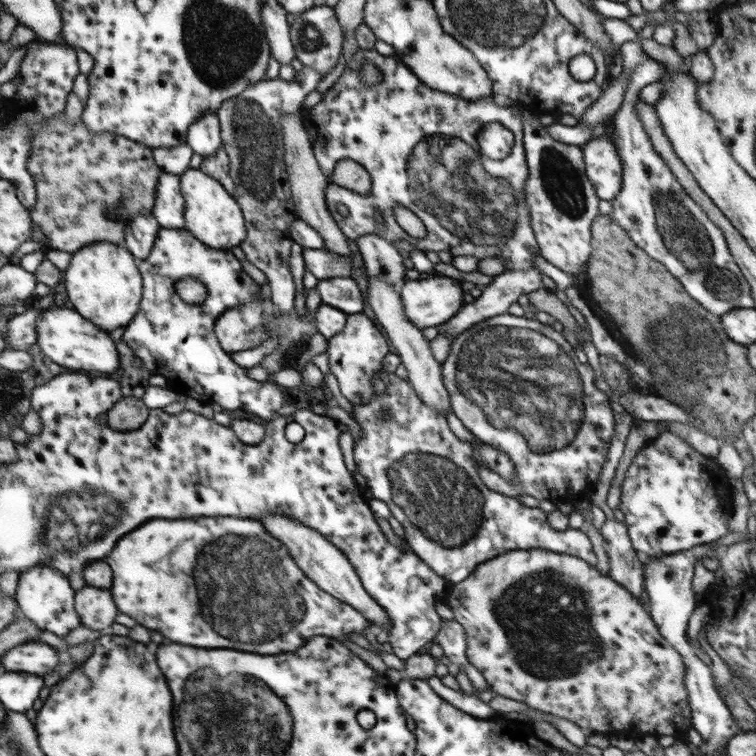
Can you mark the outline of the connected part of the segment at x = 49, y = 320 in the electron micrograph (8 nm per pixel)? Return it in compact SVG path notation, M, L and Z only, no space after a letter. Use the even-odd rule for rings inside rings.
M66 307L41 308L37 320L37 342L41 351L56 364L72 370L98 370L112 373L120 368L116 344L110 333L104 332L96 324L84 318L78 311Z

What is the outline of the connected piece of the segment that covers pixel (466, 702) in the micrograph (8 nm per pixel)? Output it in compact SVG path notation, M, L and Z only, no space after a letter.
M432 676L426 680L436 694L439 694L446 702L452 706L463 710L466 714L471 714L474 718L489 719L495 710L481 699L474 695L468 695L464 691L454 690L442 683L442 678Z

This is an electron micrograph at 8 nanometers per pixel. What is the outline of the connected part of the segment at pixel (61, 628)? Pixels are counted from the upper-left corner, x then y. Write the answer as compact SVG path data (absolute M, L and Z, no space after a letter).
M42 562L19 575L15 598L19 600L19 608L26 615L26 619L34 622L40 631L48 631L65 638L70 631L82 625L75 610L75 590L58 567Z

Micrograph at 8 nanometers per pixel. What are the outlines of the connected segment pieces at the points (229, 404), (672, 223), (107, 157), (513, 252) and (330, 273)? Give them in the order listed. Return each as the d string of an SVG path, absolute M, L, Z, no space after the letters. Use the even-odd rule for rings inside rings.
M160 227L148 258L137 262L137 268L143 278L142 298L135 317L125 326L122 340L132 348L135 356L147 366L150 375L158 374L167 380L168 389L179 395L186 395L199 403L218 403L224 411L248 411L266 421L278 416L278 411L286 404L279 385L272 380L256 381L246 375L247 369L238 365L231 353L225 351L215 335L216 319L228 309L247 305L254 299L266 296L270 291L256 284L253 278L244 272L231 250L218 250L205 246L192 233L184 229L165 229ZM184 277L196 277L204 283L207 295L202 304L188 304L175 291L174 283Z
M625 41L621 45L621 57L624 73L627 74L627 89L621 107L614 114L614 146L618 150L620 162L622 162L622 187L620 193L610 203L613 211L611 217L629 234L629 237L653 260L664 265L670 274L676 277L686 292L697 300L707 311L721 317L724 313L735 308L754 308L755 302L751 286L743 277L740 268L734 263L734 258L730 255L726 239L722 231L711 218L700 208L700 204L686 195L684 187L676 181L672 171L668 169L664 159L654 151L652 142L648 135L644 133L644 124L635 110L635 98L641 92L642 87L656 82L666 72L665 66L647 56L636 41Z
M65 112L55 114L55 116L52 116L52 119L50 119L50 116L44 119L36 115L31 115L30 120L28 120L28 126L28 132L30 132L30 138L32 139L29 169L30 174L35 177L36 191L38 192L38 202L31 208L31 215L34 219L31 240L39 242L46 250L61 250L70 254L79 251L84 245L91 245L93 242L113 242L114 244L126 247L124 245L125 230L127 228L127 222L131 221L131 216L139 215L140 213L151 214L153 206L156 205L156 188L162 170L156 165L153 150L150 147L133 142L131 139L114 135L113 133L92 135L92 132L88 131L88 127L84 125L82 118L76 124L71 125L67 121Z
M358 47L356 52L353 54L355 56L350 59L347 64L349 64L342 72L342 75L334 81L334 84L323 94L322 100L318 102L317 105L304 111L303 113L303 126L309 135L309 142L312 146L312 151L314 152L314 157L318 162L318 167L322 174L328 179L332 178L333 172L338 164L342 160L352 160L357 164L360 164L370 175L372 189L370 189L370 195L362 196L356 194L348 188L341 188L334 184L334 182L329 182L328 188L326 188L326 203L328 203L327 209L330 211L331 217L336 221L336 224L340 227L340 230L344 233L347 240L357 241L361 236L365 234L377 234L380 238L387 240L390 244L404 240L408 244L412 244L417 249L422 251L449 251L453 257L456 256L476 256L479 261L488 260L492 258L499 258L507 264L507 262L512 262L516 264L517 262L533 262L536 257L540 256L540 249L538 248L538 243L536 242L530 221L529 221L529 208L528 203L526 203L526 195L524 195L524 184L528 180L528 164L525 158L525 149L523 146L522 138L522 115L519 113L517 107L502 107L502 103L497 101L494 96L484 97L478 99L477 101L469 101L465 98L460 98L453 93L443 93L439 90L434 90L429 86L426 86L409 68L402 62L396 55L384 56L376 49L361 49ZM365 62L372 62L383 72L383 80L377 82L377 84L365 82L362 78L359 78L361 74L361 66ZM488 123L500 123L504 128L508 128L510 132L515 136L515 147L510 151L510 155L506 156L504 159L493 160L483 158L480 154L480 146L478 145L478 134L480 130L484 128ZM338 204L343 204L348 208L349 215L344 217L340 215L336 206ZM395 205L401 205L409 208L422 220L426 228L426 236L424 238L414 238L405 231L401 230L400 225L396 223L394 219L394 213L392 213L393 207ZM382 212L381 216L385 220L385 225L378 224L378 221L374 218L376 213Z
M303 249L302 258L305 268L320 280L338 277L350 277L353 274L352 263L342 256L334 256L328 249Z

